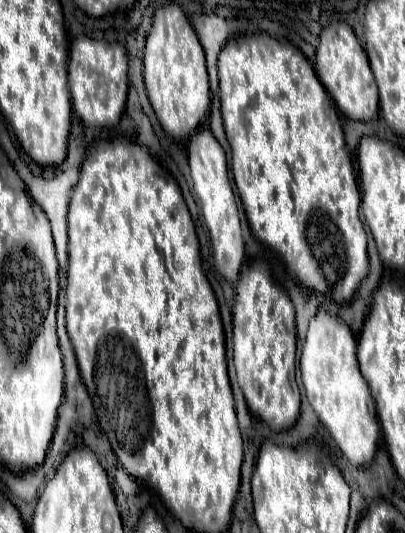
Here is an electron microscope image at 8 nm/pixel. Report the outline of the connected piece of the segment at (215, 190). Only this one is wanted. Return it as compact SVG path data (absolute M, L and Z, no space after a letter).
M198 129L190 137L188 163L190 163L194 191L200 199L200 209L202 209L206 227L210 231L214 265L230 283L234 283L238 279L238 273L240 273L240 267L242 267L242 261L244 261L244 239L242 239L242 229L240 229L238 205L236 205L234 191L232 191L232 185L230 185L230 177L228 177L226 153L224 153L224 149L220 147L220 143L216 141L216 137L212 135L210 129Z

